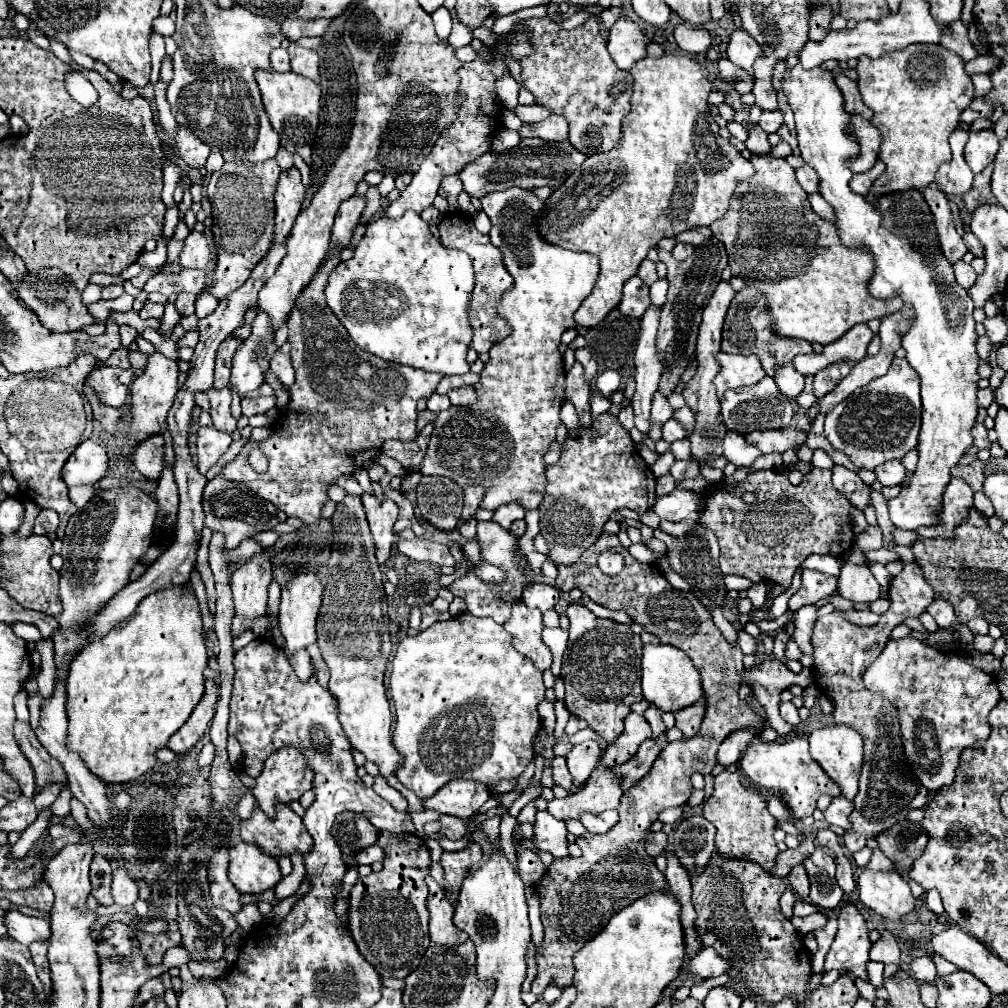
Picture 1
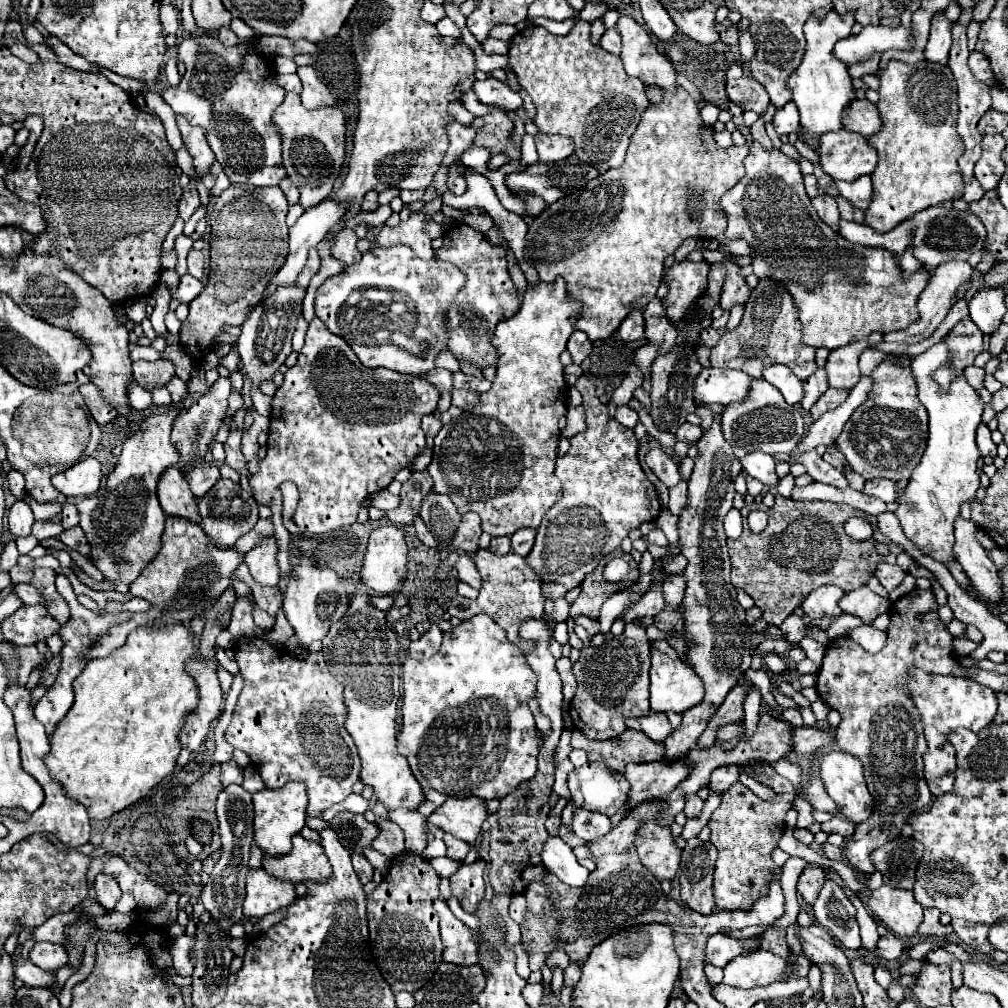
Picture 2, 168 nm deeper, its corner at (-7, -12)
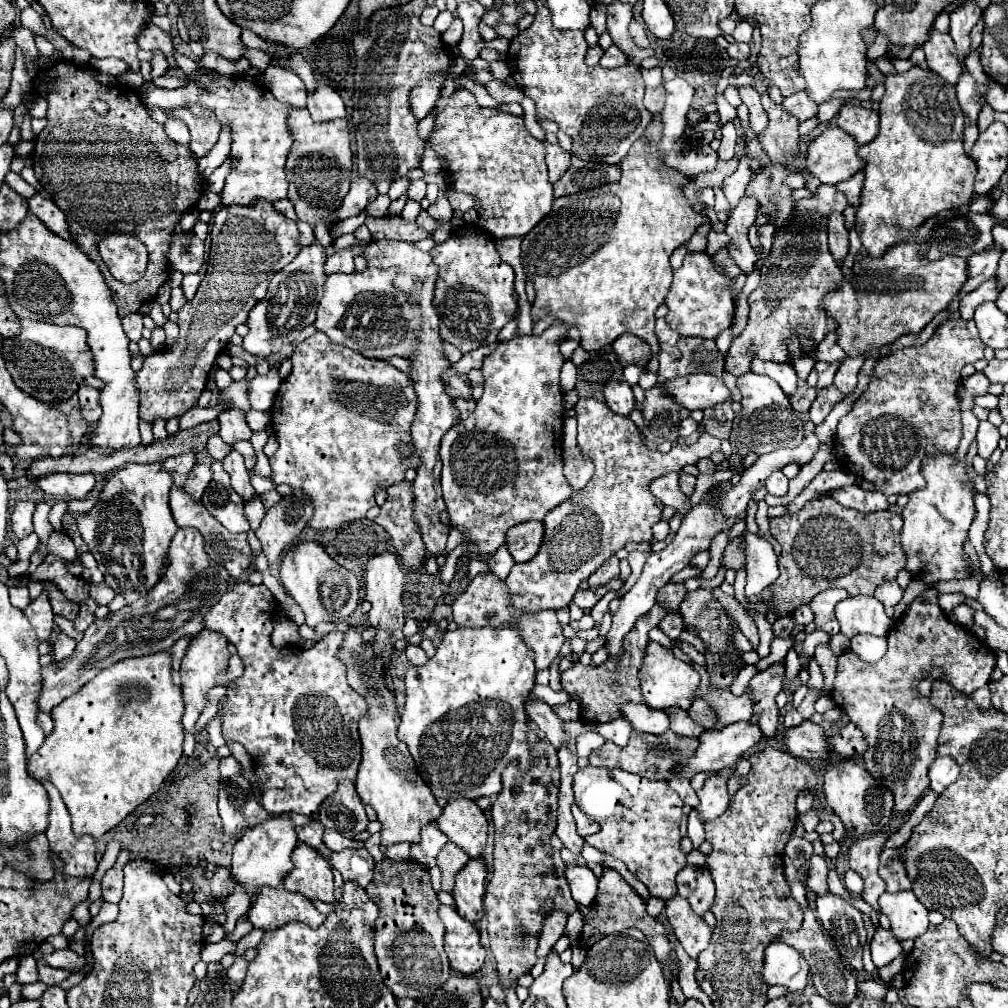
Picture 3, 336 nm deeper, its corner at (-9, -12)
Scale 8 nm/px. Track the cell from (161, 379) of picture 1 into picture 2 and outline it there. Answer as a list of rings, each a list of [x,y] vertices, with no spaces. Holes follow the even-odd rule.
[[[171,404],[169,410],[145,418],[139,430],[123,442],[119,462],[107,476],[99,494],[95,492],[85,500],[75,502],[79,526],[91,546],[91,560],[103,572],[105,580],[123,580],[123,584],[131,584],[131,580],[135,580],[135,576],[139,576],[139,572],[143,572],[143,568],[155,558],[155,552],[159,552],[159,540],[167,516],[157,500],[157,482],[167,468],[177,466],[179,462],[179,454],[171,444],[171,428],[181,410],[181,404]]]

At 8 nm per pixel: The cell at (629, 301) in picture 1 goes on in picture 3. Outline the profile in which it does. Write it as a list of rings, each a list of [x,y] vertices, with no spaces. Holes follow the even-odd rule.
[[[621,334],[615,342],[613,342],[613,350],[617,354],[617,358],[621,360],[623,366],[627,364],[639,364],[645,366],[651,358],[651,348],[649,344],[645,344],[643,338],[635,336],[635,334]]]

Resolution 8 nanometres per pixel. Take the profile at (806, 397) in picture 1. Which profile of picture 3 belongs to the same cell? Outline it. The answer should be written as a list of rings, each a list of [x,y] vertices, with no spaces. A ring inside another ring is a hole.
[[[817,362],[815,364],[815,370],[819,374],[819,380],[817,380],[815,390],[823,390],[823,388],[827,388],[827,386],[833,384],[833,376],[835,376],[837,364],[839,362]]]

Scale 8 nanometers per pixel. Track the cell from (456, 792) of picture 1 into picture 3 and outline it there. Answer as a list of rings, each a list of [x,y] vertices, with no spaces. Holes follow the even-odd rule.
[[[469,798],[447,802],[441,816],[435,820],[439,830],[471,858],[481,856],[487,844],[487,818],[483,810]]]

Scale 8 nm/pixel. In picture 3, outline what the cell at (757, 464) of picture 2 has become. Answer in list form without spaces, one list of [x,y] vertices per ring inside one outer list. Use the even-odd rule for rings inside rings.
[[[773,472],[767,480],[765,480],[765,488],[769,494],[773,496],[783,496],[787,494],[787,478],[783,472]]]

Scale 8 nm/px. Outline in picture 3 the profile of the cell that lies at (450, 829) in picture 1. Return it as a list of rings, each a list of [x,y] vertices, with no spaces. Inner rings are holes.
[[[447,842],[439,856],[437,856],[437,864],[443,872],[443,882],[441,882],[441,888],[451,892],[453,890],[453,882],[455,882],[455,874],[469,862],[471,858],[467,856],[467,852],[463,852],[459,846],[453,846],[451,842]]]

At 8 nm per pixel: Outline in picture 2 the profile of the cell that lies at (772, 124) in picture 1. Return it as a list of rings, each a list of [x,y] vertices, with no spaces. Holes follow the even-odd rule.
[[[787,102],[785,108],[779,108],[773,116],[773,124],[775,130],[781,138],[787,138],[791,132],[795,132],[799,128],[799,112],[795,108],[795,102]]]

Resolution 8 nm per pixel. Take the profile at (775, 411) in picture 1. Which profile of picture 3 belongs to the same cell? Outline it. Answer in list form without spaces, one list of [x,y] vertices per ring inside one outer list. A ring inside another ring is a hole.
[[[747,372],[745,376],[737,378],[737,388],[743,394],[741,412],[733,420],[729,442],[733,446],[733,454],[739,458],[747,456],[749,452],[765,454],[779,448],[797,448],[805,438],[803,420],[791,408],[789,398],[781,392],[781,388],[769,376],[759,376],[755,372]]]

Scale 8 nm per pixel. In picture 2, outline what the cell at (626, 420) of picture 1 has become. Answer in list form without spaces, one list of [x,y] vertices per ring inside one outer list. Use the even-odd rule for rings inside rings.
[[[623,404],[623,406],[617,406],[615,408],[615,420],[619,422],[619,424],[623,424],[623,426],[627,426],[627,428],[635,428],[635,424],[637,424],[637,412],[635,410],[631,410],[627,404]]]

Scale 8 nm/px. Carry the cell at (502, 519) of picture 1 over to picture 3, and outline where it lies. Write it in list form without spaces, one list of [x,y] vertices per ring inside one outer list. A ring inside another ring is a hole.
[[[503,544],[495,554],[491,554],[491,556],[487,558],[487,564],[489,564],[489,570],[491,570],[493,574],[497,574],[497,576],[501,576],[501,578],[507,578],[507,574],[511,572],[515,560],[513,560],[513,556],[509,554],[507,546]]]

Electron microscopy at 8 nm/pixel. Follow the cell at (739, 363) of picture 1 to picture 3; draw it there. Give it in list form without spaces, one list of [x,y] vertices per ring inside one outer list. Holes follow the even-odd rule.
[[[707,372],[667,380],[665,394],[673,396],[681,406],[689,410],[705,410],[731,398],[731,390],[727,388],[725,380],[721,376],[711,376]]]

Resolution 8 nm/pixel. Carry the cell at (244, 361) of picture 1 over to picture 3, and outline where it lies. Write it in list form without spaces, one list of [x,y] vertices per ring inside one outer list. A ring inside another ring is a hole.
[[[313,242],[309,248],[303,248],[291,264],[287,264],[273,280],[269,282],[269,292],[265,300],[259,300],[255,308],[249,312],[249,332],[243,338],[243,348],[253,356],[253,358],[263,358],[269,360],[269,356],[281,352],[283,346],[295,342],[299,332],[313,324],[315,320],[315,310],[303,302],[319,302],[321,292],[323,292],[323,282],[327,280],[327,274],[323,270],[327,256],[323,252],[323,246],[319,242]]]

